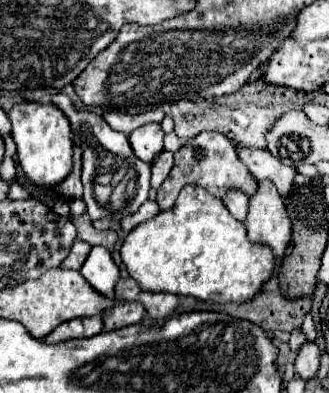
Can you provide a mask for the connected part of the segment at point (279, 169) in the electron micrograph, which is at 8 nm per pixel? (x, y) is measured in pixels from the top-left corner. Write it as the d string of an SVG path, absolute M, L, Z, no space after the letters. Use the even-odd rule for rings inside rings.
M237 144L237 152L257 182L269 178L277 186L283 200L287 198L287 194L291 194L293 178L297 174L295 168L285 166L269 150L255 150L255 148L245 148L245 146Z

